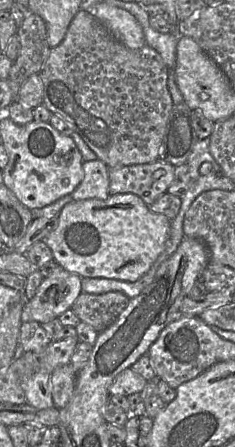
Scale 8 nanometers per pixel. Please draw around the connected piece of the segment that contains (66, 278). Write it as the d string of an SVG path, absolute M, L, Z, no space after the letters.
M58 264L51 275L43 279L35 296L24 301L22 322L36 321L43 324L59 317L72 307L81 293L81 277Z

